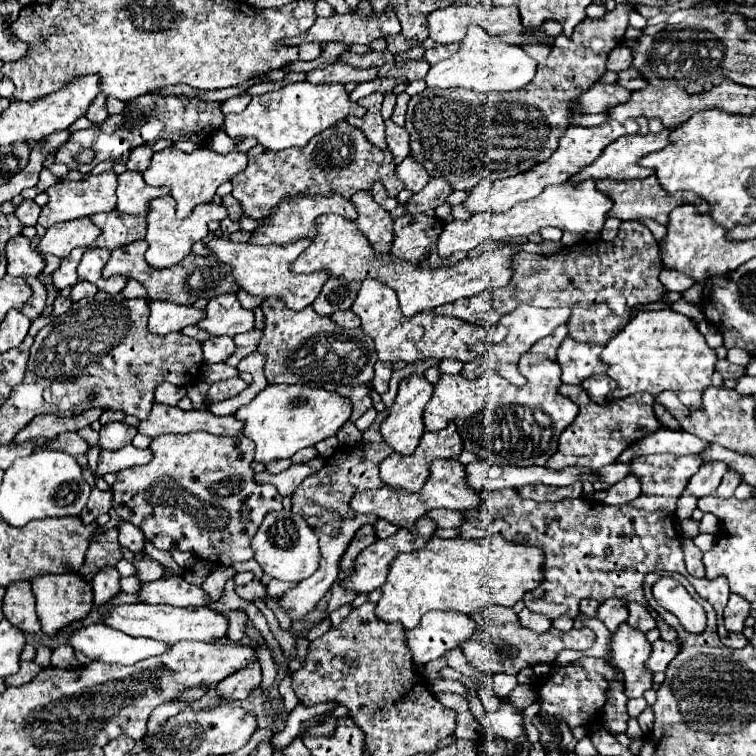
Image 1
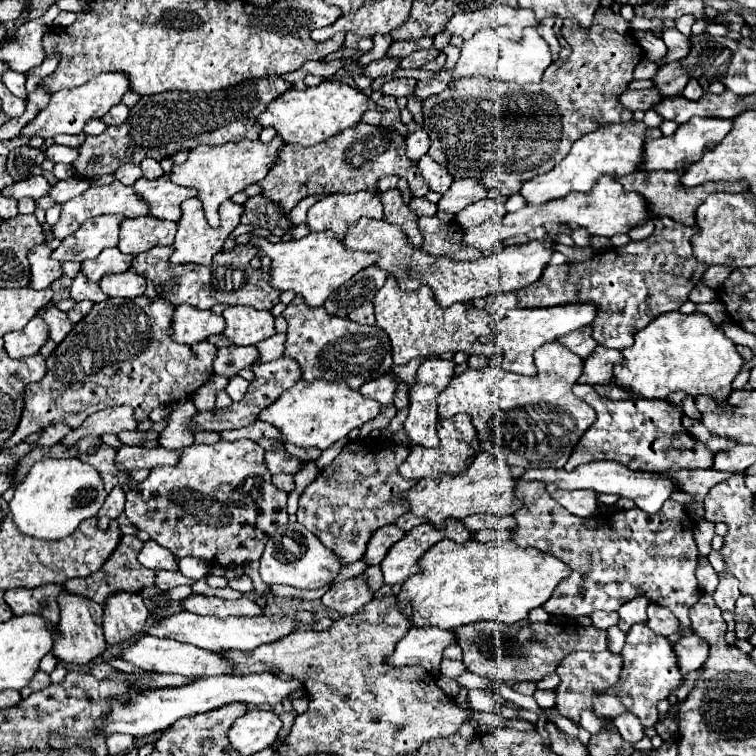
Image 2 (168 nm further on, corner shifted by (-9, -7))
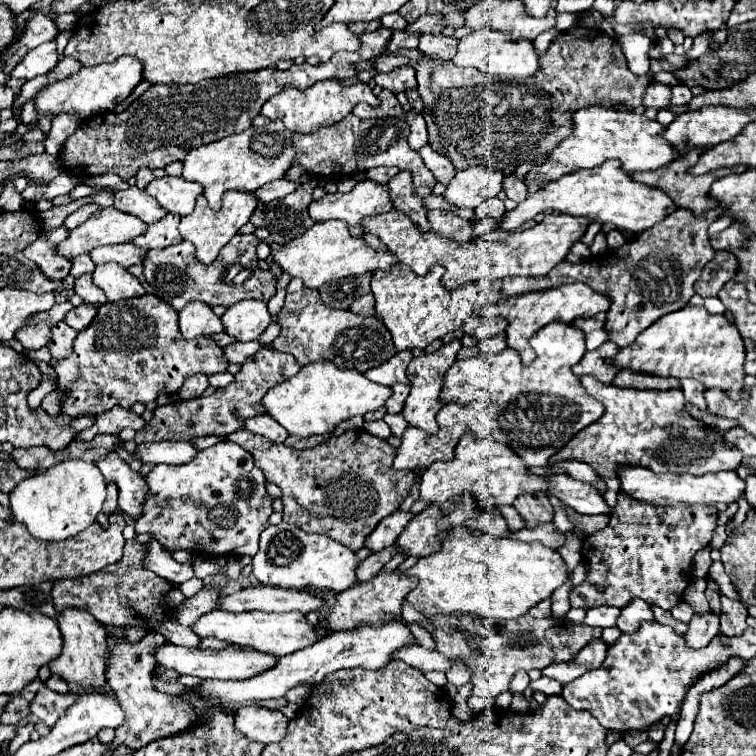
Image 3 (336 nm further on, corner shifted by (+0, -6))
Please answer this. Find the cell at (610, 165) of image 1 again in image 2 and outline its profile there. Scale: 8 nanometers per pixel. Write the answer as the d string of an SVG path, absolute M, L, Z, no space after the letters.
M692 118L686 124L680 124L674 136L662 136L662 138L648 138L646 140L646 160L642 168L648 170L682 170L690 166L692 162L698 162L704 156L704 148L712 150L728 132L732 130L730 120L722 118Z

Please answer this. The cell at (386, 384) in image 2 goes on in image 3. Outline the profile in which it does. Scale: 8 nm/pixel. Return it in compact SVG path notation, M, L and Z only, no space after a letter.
M401 351L395 357L391 357L387 363L369 369L365 373L365 377L369 377L369 381L375 381L375 383L385 385L385 387L391 387L395 383L409 383L405 369L407 369L411 357L413 357L411 351Z

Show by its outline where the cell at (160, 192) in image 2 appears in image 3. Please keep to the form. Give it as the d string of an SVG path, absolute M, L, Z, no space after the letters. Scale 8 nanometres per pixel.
M163 177L163 179L153 179L147 187L145 193L155 197L157 203L169 211L177 213L181 217L189 215L195 205L195 197L203 193L203 187L191 181L183 181L183 177Z

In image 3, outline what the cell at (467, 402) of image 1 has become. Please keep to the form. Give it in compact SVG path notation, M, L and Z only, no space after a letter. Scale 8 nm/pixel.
M555 323L551 325L551 335L549 339L543 343L543 353L539 353L539 357L531 363L531 365L523 365L521 367L521 357L515 349L503 349L497 355L475 355L471 359L465 361L455 361L455 365L445 373L443 379L443 389L441 389L441 401L447 403L457 403L457 405L469 405L475 401L485 401L487 405L499 407L501 411L501 441L507 443L523 461L527 467L545 467L549 465L549 459L563 449L575 433L579 433L581 429L585 429L587 425L591 425L593 421L597 421L603 415L603 405L593 399L591 395L585 393L585 389L581 387L579 379L573 377L571 367L579 361L579 357L585 353L585 339L583 333L571 325L561 325Z

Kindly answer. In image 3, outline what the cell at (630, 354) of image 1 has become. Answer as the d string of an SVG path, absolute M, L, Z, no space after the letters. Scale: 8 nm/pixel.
M691 305L657 319L649 329L645 329L645 333L637 335L633 345L619 349L615 355L615 365L621 369L657 377L689 377L703 383L707 389L723 389L733 397L733 401L747 397L743 389L743 363L745 345L739 331L723 315L711 315L705 307Z

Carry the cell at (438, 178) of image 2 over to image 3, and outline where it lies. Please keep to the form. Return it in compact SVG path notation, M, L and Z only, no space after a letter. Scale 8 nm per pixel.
M425 145L421 151L419 151L423 163L429 167L429 171L435 175L435 179L443 185L447 185L453 175L457 173L457 169L453 167L453 163L447 159L447 157L441 157L437 151L433 151L429 145Z

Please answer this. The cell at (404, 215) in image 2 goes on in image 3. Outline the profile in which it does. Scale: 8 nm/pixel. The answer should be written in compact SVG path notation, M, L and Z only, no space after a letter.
M407 171L397 173L389 183L389 197L393 203L393 209L405 213L417 227L419 231L429 231L429 221L427 221L427 209L421 203L421 197L415 195L411 175Z

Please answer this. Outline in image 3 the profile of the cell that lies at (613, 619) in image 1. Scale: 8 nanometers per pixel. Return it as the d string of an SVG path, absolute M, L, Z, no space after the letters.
M633 599L627 607L621 609L619 617L617 617L617 627L623 633L633 633L637 631L641 621L651 621L653 613L651 613L651 605L645 603L643 599Z

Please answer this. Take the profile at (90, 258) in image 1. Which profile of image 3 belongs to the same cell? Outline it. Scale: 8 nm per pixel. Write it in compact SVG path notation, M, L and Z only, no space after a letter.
M117 263L97 265L93 271L93 283L105 291L105 297L109 301L141 297L145 293L139 279L127 273L127 269Z

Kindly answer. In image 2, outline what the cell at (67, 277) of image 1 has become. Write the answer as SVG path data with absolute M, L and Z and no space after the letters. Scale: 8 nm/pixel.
M106 248L98 258L82 262L82 274L86 274L86 278L90 278L92 282L100 282L106 274L126 272L134 258L136 256L132 254L122 254L118 248Z

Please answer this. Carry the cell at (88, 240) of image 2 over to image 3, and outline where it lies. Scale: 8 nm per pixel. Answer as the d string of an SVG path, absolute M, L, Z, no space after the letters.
M105 207L75 227L69 237L57 245L57 253L61 253L61 257L75 259L99 245L127 243L141 235L145 227L147 225L139 217L117 211L113 207Z

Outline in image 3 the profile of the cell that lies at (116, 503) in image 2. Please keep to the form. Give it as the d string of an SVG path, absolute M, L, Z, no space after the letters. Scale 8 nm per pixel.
M111 483L111 485L107 485L107 499L105 499L103 509L101 509L99 517L97 517L99 525L101 525L101 527L107 527L107 525L109 525L107 519L109 519L109 515L115 513L115 511L117 511L117 485Z

